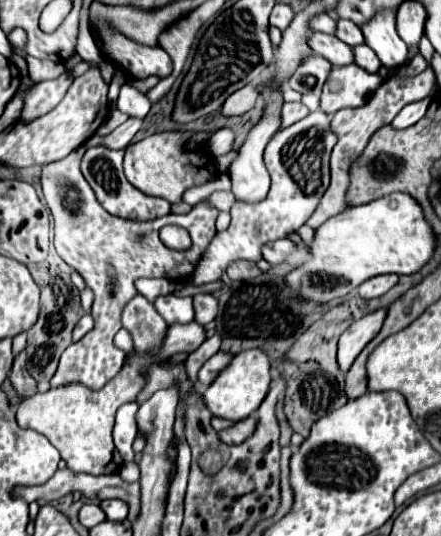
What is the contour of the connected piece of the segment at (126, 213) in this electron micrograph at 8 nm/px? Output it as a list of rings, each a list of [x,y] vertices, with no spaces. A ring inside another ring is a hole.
[[[104,145],[90,147],[82,157],[82,163],[80,163],[82,175],[90,183],[90,187],[94,189],[100,205],[108,213],[112,213],[116,217],[126,217],[126,219],[158,219],[162,215],[168,215],[170,213],[168,201],[164,201],[160,197],[144,195],[142,191],[138,191],[136,187],[132,187],[126,181],[126,177],[122,173],[122,157],[124,157],[124,151],[114,151],[114,149],[108,149]]]

